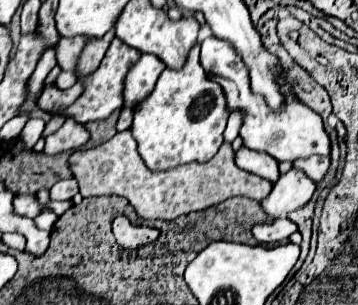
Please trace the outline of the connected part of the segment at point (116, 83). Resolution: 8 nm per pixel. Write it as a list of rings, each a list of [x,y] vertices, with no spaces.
[[[118,38],[112,40],[100,68],[90,74],[88,78],[80,78],[80,82],[84,82],[86,90],[84,94],[72,104],[68,106],[66,110],[60,110],[60,112],[50,112],[52,116],[64,116],[64,118],[72,118],[74,122],[80,122],[80,124],[86,124],[86,122],[92,122],[92,120],[102,120],[102,118],[108,118],[114,110],[122,108],[122,86],[124,86],[124,76],[128,72],[128,68],[140,58],[140,52],[138,50],[132,50],[128,48],[124,42],[120,42]]]

